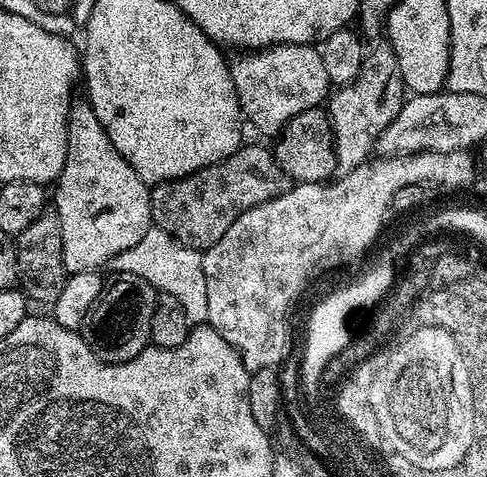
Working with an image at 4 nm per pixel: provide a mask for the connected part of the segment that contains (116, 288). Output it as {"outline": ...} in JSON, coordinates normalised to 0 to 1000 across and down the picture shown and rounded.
{"outline":[[[244,574],[236,591],[216,602],[207,621],[177,658],[172,706],[211,759],[261,759],[310,723],[312,654],[320,646],[326,610],[304,587],[277,574]]]}

